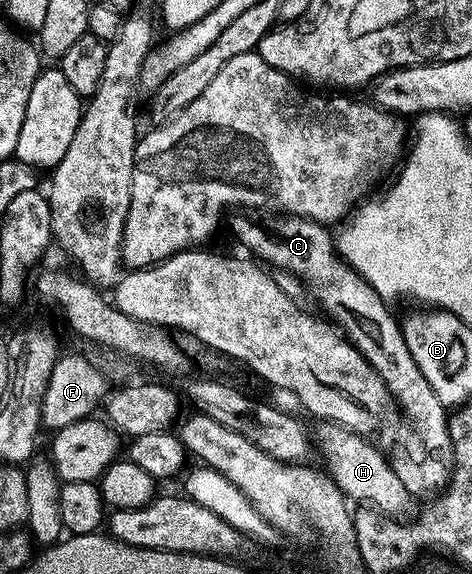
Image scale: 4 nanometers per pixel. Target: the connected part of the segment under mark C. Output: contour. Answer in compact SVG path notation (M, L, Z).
M236 211L227 216L226 225L231 233L251 256L256 255L257 260L262 259L304 283L329 316L326 317L340 325L343 336L378 373L393 402L398 403L406 421L405 429L381 430L376 443L406 491L413 497L420 497L427 491L439 492L449 482L454 460L448 411L415 365L406 347L403 330L388 311L387 302L339 256L327 226L301 215L280 215L275 222L264 225L254 223L247 215L247 212Z

